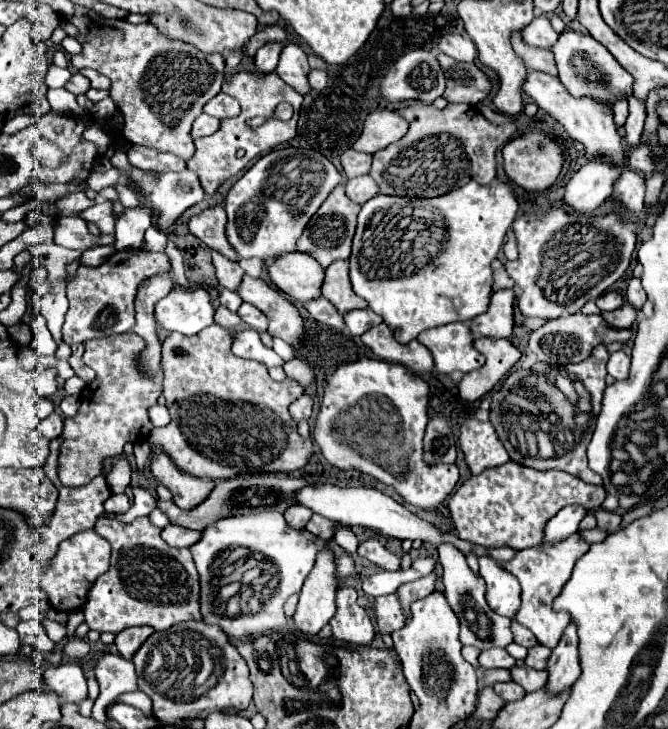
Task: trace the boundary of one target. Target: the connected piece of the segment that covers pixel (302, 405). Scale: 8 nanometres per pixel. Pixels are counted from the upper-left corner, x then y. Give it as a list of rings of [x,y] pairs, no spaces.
[[[308,391],[290,405],[290,415],[296,423],[310,419],[310,415],[312,415],[312,397],[310,397]]]

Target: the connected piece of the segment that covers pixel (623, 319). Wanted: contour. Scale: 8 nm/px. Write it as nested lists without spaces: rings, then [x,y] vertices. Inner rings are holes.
[[[624,303],[622,307],[614,309],[614,311],[602,311],[602,317],[606,323],[610,323],[612,327],[618,327],[618,329],[628,329],[634,325],[634,319],[636,319],[636,309],[630,307],[628,303]]]

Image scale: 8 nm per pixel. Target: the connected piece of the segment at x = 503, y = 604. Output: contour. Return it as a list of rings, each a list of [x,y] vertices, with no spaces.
[[[478,559],[480,563],[480,575],[486,581],[486,601],[490,609],[496,613],[514,619],[520,603],[520,585],[518,579],[496,565],[492,559]]]

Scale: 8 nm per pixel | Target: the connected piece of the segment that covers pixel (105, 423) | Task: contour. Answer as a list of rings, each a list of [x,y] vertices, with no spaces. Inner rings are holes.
[[[136,333],[86,341],[82,359],[96,371],[96,379],[84,387],[76,417],[64,419],[58,463],[58,477],[64,487],[82,487],[90,483],[102,473],[106,459],[122,455],[122,447],[130,441],[132,433],[134,441],[148,439],[152,431],[148,409],[156,405],[162,395],[162,387],[152,377],[144,377],[134,363],[134,357],[142,351],[142,345],[144,339]]]

